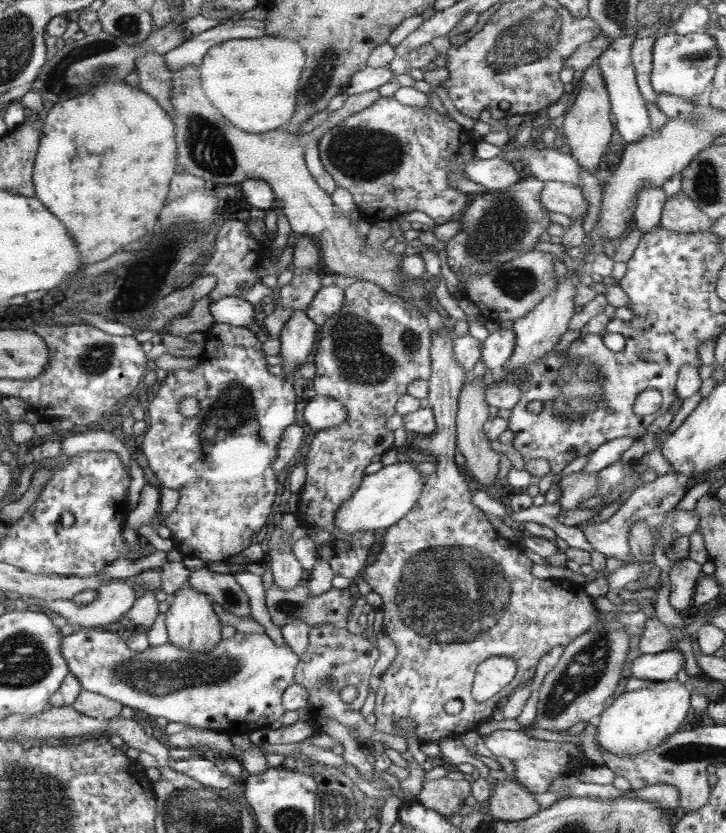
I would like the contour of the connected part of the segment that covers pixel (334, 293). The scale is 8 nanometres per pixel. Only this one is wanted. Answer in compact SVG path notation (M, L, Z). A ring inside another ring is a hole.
M334 284L324 286L314 295L305 313L321 327L328 318L340 311L344 297L344 290L341 287Z

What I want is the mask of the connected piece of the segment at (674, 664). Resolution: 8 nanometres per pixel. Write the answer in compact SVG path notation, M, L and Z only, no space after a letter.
M666 650L656 654L642 654L633 662L632 677L646 680L650 684L676 679L678 671L684 667L686 658L678 650Z

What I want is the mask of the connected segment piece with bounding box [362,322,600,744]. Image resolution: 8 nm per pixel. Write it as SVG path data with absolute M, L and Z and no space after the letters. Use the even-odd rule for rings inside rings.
M444 322L442 328L432 330L432 337L432 374L428 380L427 399L436 418L437 431L428 435L412 435L409 449L434 456L436 472L424 477L422 496L413 511L393 527L388 527L382 536L382 544L378 544L377 559L365 568L365 576L362 576L382 597L379 609L383 612L383 634L392 639L398 650L394 661L380 675L382 682L375 691L376 706L373 712L377 720L373 725L382 732L406 739L408 733L398 731L396 722L410 718L416 722L412 736L416 736L421 744L440 744L442 738L459 738L466 730L478 729L478 726L448 724L489 722L494 708L504 696L520 691L525 683L531 682L536 674L536 665L544 654L556 646L565 647L578 636L585 635L600 619L594 599L585 591L584 584L568 579L542 580L533 576L531 567L534 563L518 548L517 543L500 538L485 512L470 502L470 484L460 474L454 461L458 396L465 386L466 370L454 356L454 336ZM492 656L512 658L517 666L516 676L493 698L476 702L471 696L475 672L481 662ZM454 699L462 701L463 710L458 715L447 714L444 705Z

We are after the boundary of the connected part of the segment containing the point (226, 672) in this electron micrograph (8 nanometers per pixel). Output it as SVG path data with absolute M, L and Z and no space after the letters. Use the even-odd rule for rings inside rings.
M78 628L62 638L61 651L69 664L69 673L76 675L84 690L116 700L150 718L162 716L169 722L219 730L227 735L248 735L252 731L278 725L278 720L286 712L283 695L286 687L296 682L297 664L301 660L288 643L275 644L266 633L236 632L231 638L222 640L218 646L204 652L182 649L170 642L136 652L128 648L122 637L104 628Z

